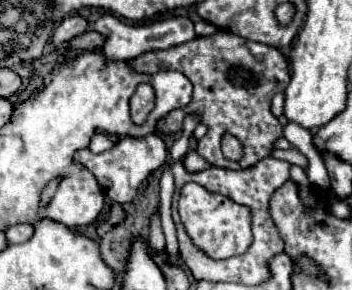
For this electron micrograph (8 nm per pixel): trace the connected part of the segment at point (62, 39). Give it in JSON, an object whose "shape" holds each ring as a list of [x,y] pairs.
{"shape":[[[71,16],[71,18],[65,18],[53,32],[53,40],[51,44],[55,44],[53,48],[59,48],[63,44],[67,44],[71,38],[83,34],[87,30],[87,20],[81,18],[81,16]]]}

